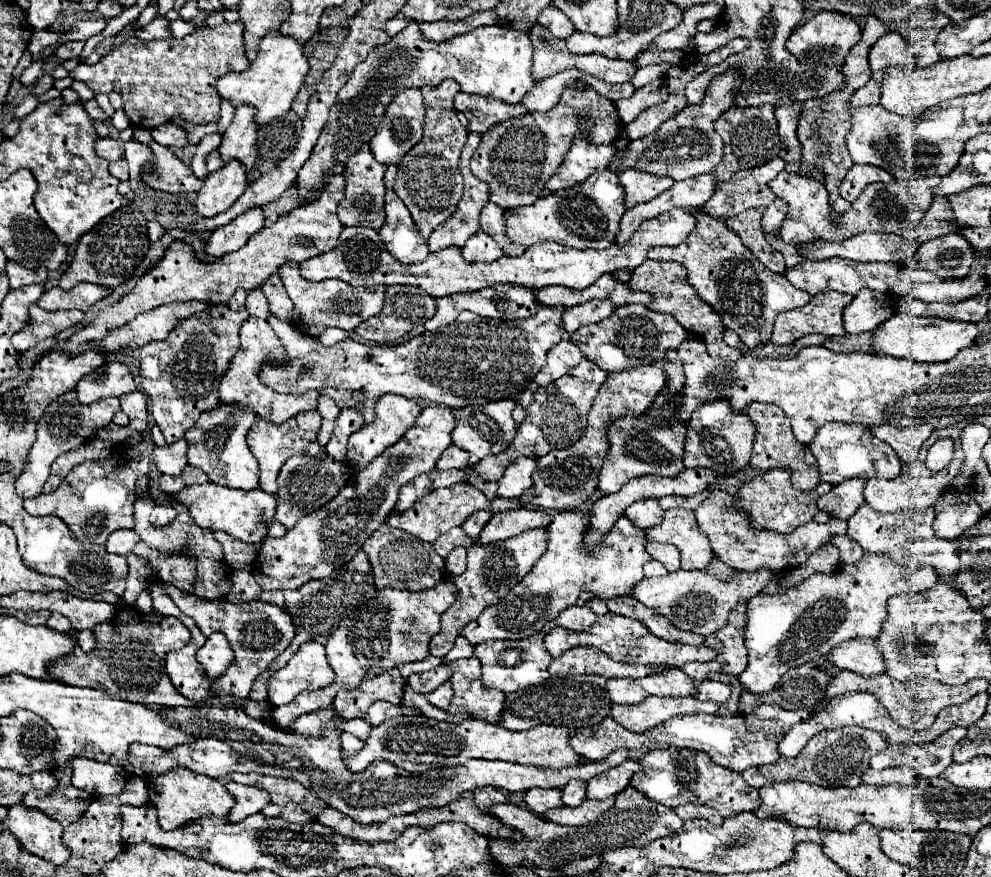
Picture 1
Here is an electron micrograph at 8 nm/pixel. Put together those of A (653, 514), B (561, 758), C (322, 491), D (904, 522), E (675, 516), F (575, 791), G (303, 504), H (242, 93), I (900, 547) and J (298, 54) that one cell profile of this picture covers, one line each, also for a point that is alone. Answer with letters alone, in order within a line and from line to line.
A
B
C G
D I
E
F
H J

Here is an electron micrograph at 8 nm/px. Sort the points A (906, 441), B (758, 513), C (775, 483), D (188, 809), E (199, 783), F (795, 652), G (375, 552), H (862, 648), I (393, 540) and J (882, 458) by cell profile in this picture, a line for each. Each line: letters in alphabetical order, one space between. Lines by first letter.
A
B C
D E
F
G I
H
J

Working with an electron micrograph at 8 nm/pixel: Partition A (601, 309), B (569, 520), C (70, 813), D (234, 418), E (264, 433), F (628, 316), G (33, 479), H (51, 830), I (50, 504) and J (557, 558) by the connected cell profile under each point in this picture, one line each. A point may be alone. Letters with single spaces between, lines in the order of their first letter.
A
B J
C
D
E
F
G
H
I

